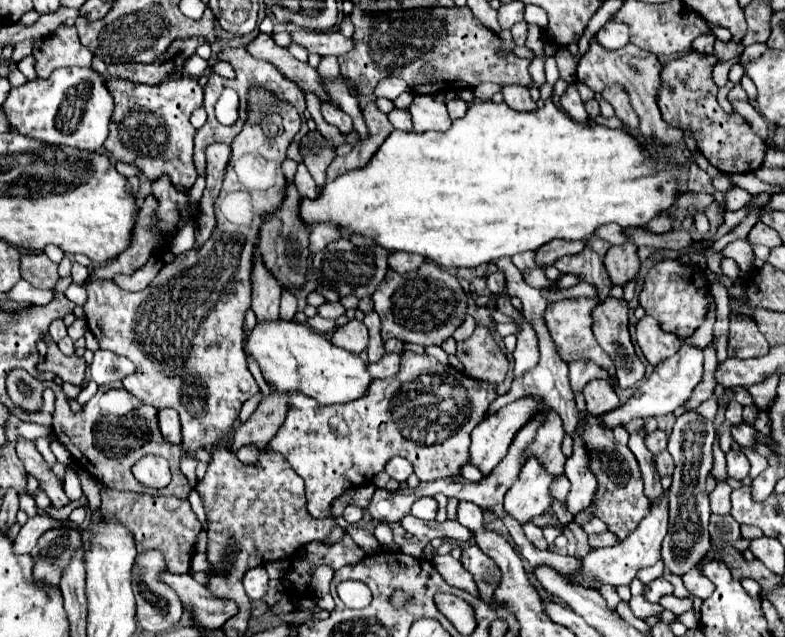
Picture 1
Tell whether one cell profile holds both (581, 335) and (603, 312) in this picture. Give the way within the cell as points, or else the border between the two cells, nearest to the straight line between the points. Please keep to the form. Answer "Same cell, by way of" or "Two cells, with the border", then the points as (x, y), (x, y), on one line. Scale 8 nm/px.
Two cells, with the border (599, 300), (591, 312), (592, 331), (599, 346), (609, 355), (609, 358), (611, 358), (615, 365), (616, 379), (614, 381)

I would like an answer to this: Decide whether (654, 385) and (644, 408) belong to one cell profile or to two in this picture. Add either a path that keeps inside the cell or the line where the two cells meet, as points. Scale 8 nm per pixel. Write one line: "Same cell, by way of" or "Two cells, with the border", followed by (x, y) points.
Same cell, by way of (654, 397)

